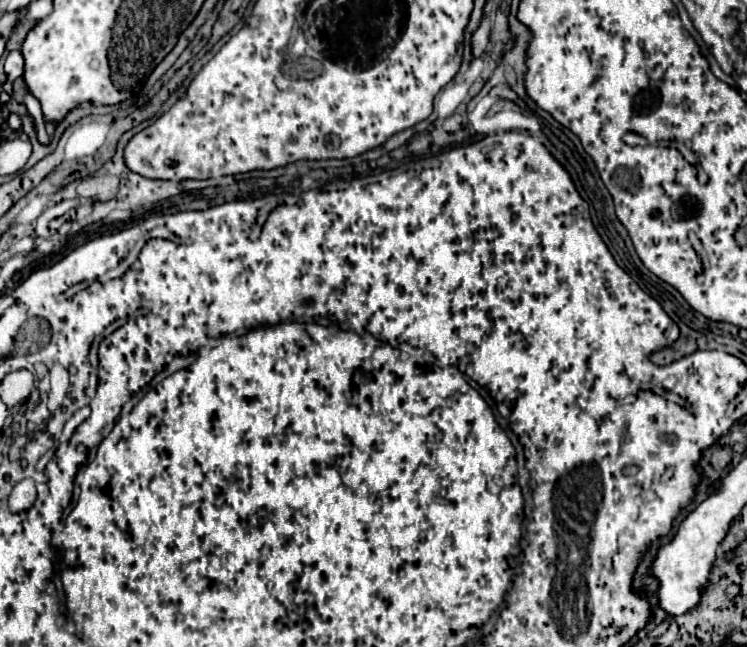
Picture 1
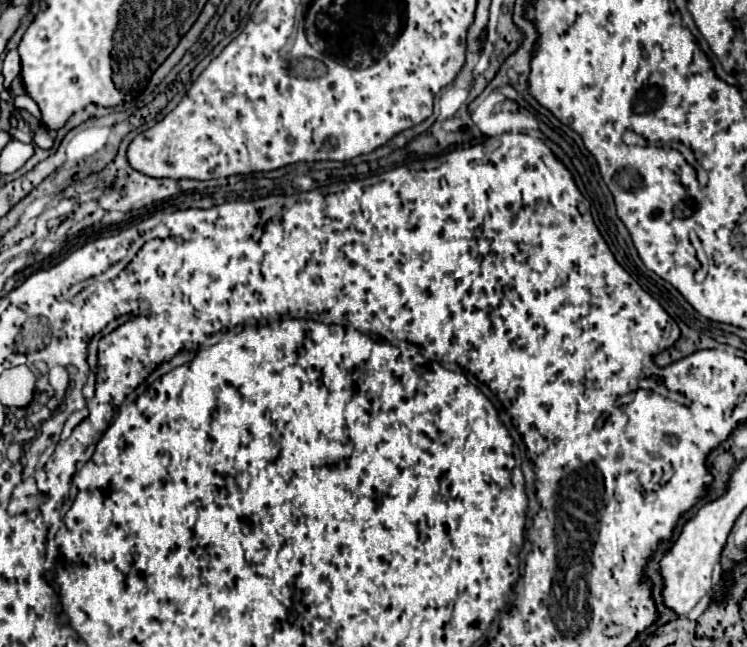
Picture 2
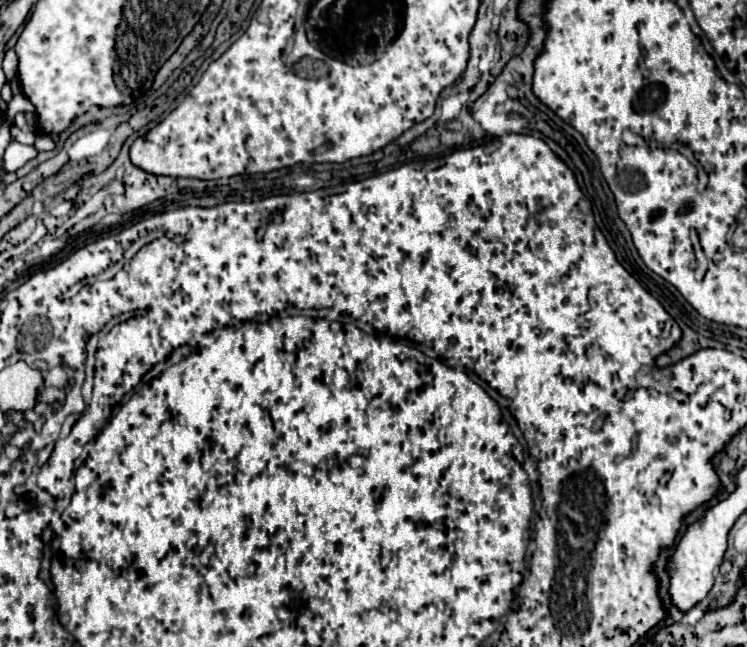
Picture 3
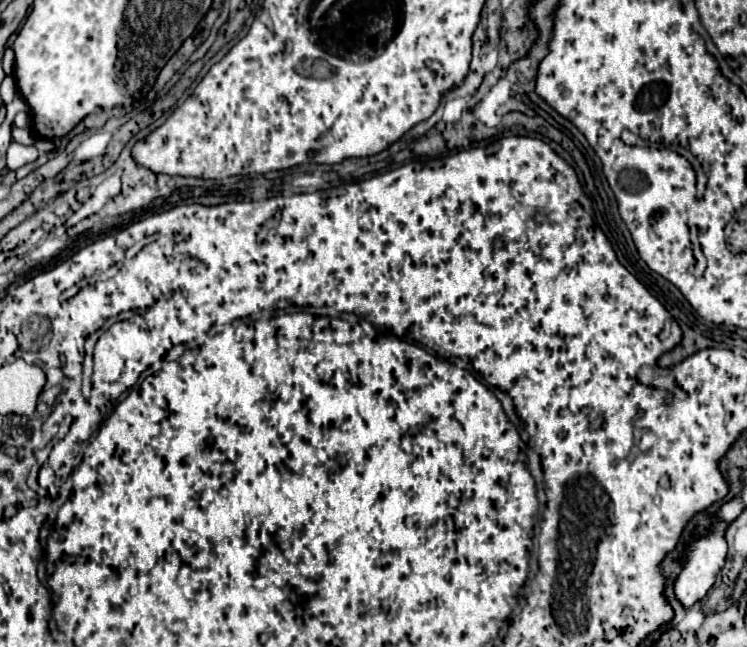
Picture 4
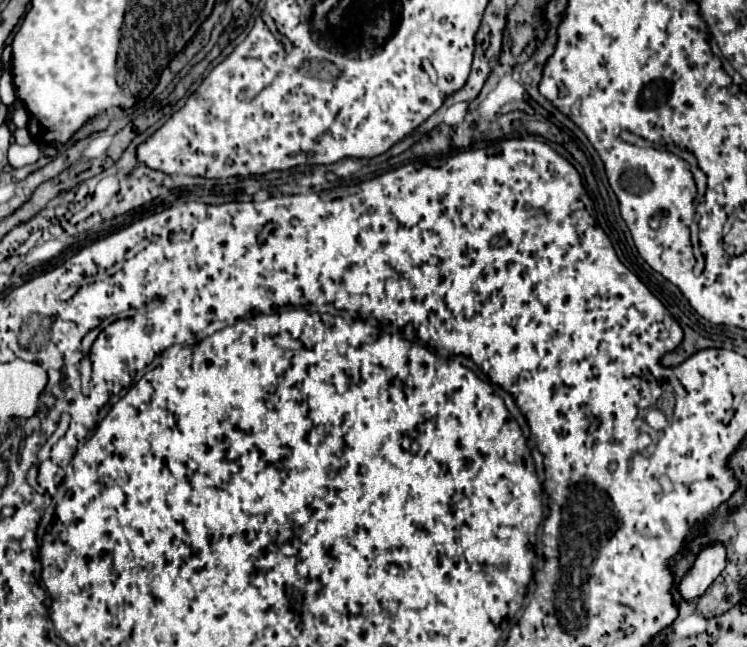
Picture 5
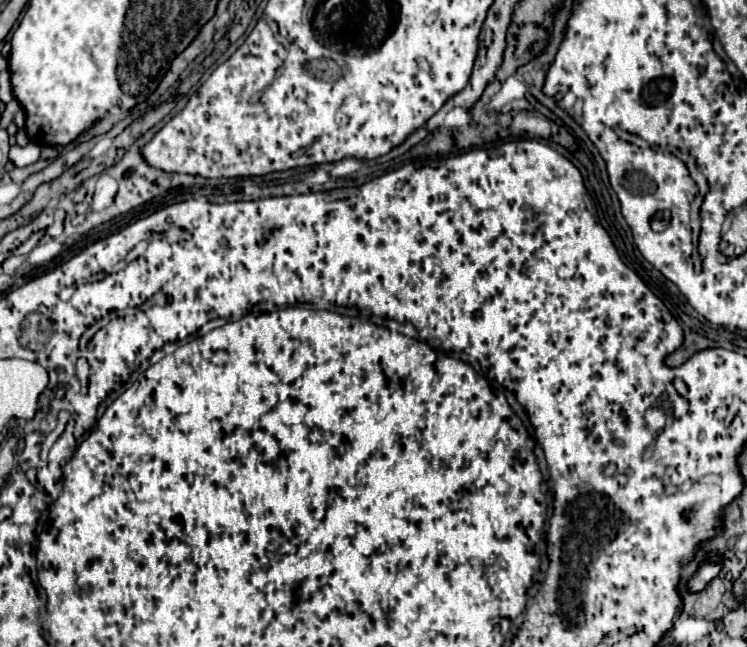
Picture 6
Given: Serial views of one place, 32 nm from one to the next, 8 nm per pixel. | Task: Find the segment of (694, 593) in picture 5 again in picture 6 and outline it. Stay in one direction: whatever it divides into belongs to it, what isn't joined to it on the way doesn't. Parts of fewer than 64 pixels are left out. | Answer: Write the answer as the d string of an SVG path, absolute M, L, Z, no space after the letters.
M706 562L706 564L702 564L700 570L692 576L692 580L686 584L686 592L700 592L700 590L704 590L704 586L706 586L712 578L718 576L720 568L722 568L720 562L714 562L714 564Z

